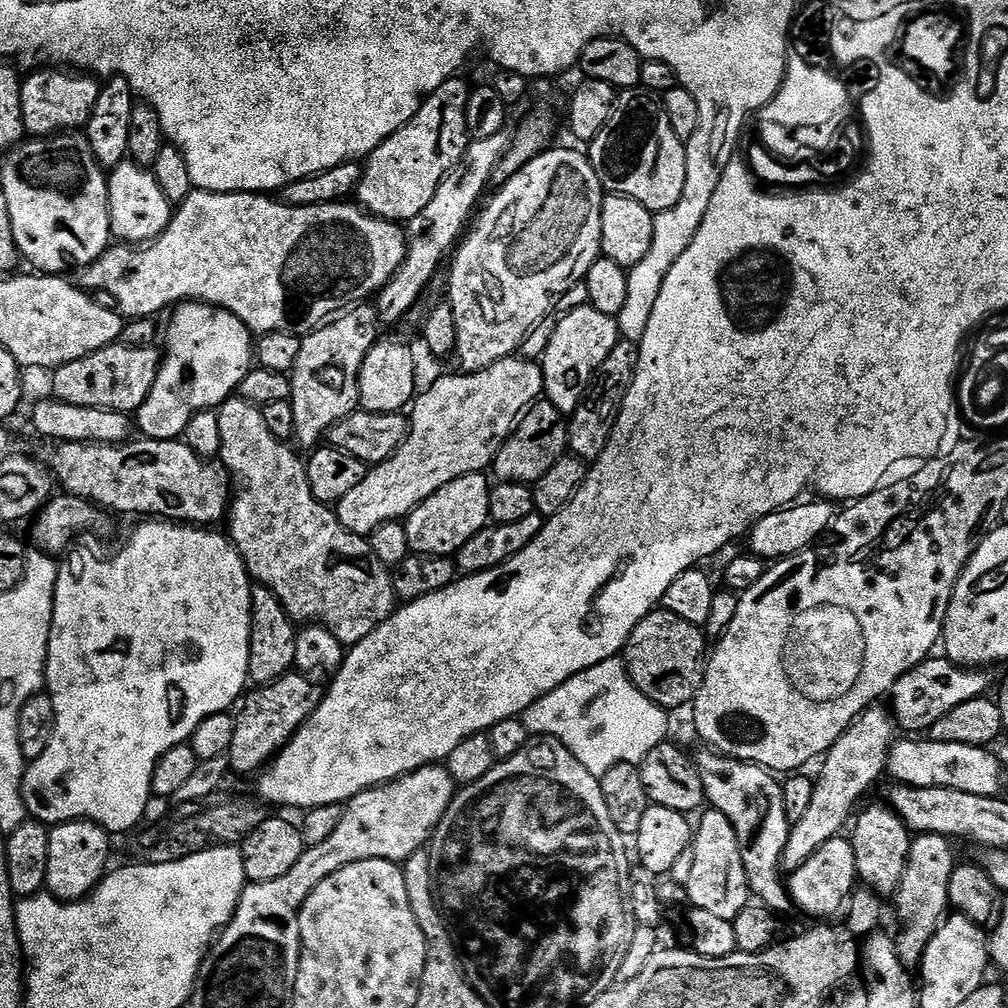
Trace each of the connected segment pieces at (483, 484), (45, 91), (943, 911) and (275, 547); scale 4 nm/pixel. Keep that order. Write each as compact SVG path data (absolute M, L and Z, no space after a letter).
M475 472L474 474L466 474L462 478L454 478L454 482L442 486L442 490L430 494L430 498L423 500L413 512L408 513L404 529L409 549L415 555L455 557L456 552L462 550L462 546L466 546L466 542L470 542L470 538L474 538L474 534L489 527L488 515L490 514L492 484L486 477L484 472Z
M36 70L25 75L20 86L25 133L32 138L47 138L83 129L94 114L100 86L99 79L76 70Z
M925 832L917 835L910 846L906 870L902 876L900 889L894 893L896 912L900 915L900 933L895 933L896 953L904 967L916 970L920 959L930 946L930 938L939 930L950 912L950 874L954 874L958 857L953 841L946 836Z
M229 398L220 405L216 417L222 430L218 460L230 477L231 488L226 535L248 567L249 577L259 587L269 588L297 625L321 624L345 646L362 642L398 607L392 573L374 554L371 539L348 532L329 505L312 497L305 461L299 460L285 441L266 430L266 418L257 405Z

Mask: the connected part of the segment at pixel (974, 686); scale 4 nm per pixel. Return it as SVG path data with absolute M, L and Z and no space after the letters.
M929 658L924 663L903 676L890 693L890 711L899 727L908 734L924 734L942 718L942 714L950 714L954 706L962 706L962 702L977 700L985 695L988 688L988 672L984 670L965 670L953 664L947 658Z

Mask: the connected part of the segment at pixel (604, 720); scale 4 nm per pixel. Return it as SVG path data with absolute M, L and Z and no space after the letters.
M613 658L574 674L562 686L540 696L524 711L522 719L533 737L557 740L599 778L610 766L639 766L654 746L665 743L668 716L634 686L623 659Z

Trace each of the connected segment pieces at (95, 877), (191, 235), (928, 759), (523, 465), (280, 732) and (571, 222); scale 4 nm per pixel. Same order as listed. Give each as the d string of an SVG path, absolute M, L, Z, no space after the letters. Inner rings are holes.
M71 820L55 825L50 831L50 855L46 862L47 895L71 902L82 900L99 886L109 871L113 837L104 828L89 820Z
M194 190L173 211L170 226L156 241L141 248L109 247L79 273L78 284L92 294L105 292L128 320L156 318L163 308L199 302L226 309L254 334L289 332L303 338L337 314L371 301L391 282L407 252L406 232L399 223L369 216L352 202L292 207L268 194Z
M903 738L897 739L888 754L887 775L893 781L909 784L911 788L949 788L960 790L966 794L979 796L1001 795L1004 788L1004 768L1000 765L998 757L988 748L978 746L962 746L958 742L934 742L931 738Z
M541 398L520 417L516 427L508 435L508 440L502 446L502 450L496 455L491 471L496 472L497 481L531 486L567 452L568 420L565 413L557 410L547 398Z
M295 670L287 672L273 684L253 687L243 697L239 705L240 712L235 713L234 742L230 742L227 755L229 769L233 773L241 772L248 776L251 772L259 773L271 764L276 753L281 752L292 741L297 730L312 717L314 710L318 710L321 695L322 688L319 683L309 680Z
M549 147L547 150L535 156L525 168L517 170L513 176L499 185L500 193L483 205L482 211L475 217L474 223L467 229L466 235L459 241L452 260L452 273L448 276L448 296L446 303L454 310L454 322L456 323L456 350L455 359L460 359L461 369L464 372L481 372L483 368L489 368L494 362L513 355L519 349L520 344L530 334L538 322L549 319L557 307L558 301L568 293L573 286L583 281L584 276L594 266L594 262L600 259L602 253L602 202L605 191L598 182L598 174L594 174L594 166L583 151L575 152L572 148Z

